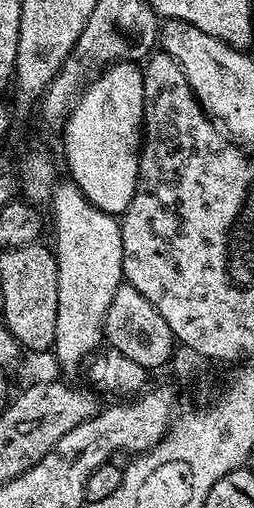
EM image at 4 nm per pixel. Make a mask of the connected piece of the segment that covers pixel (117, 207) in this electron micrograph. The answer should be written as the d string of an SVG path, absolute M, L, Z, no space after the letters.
M118 61L96 74L81 88L71 109L68 110L64 129L64 161L68 164L67 176L82 191L82 195L106 213L123 215L134 199L140 150L142 148L142 130L144 127L144 74L139 64L130 61Z

